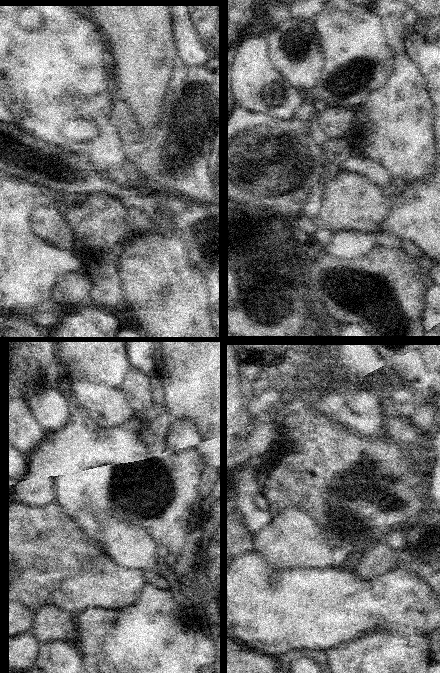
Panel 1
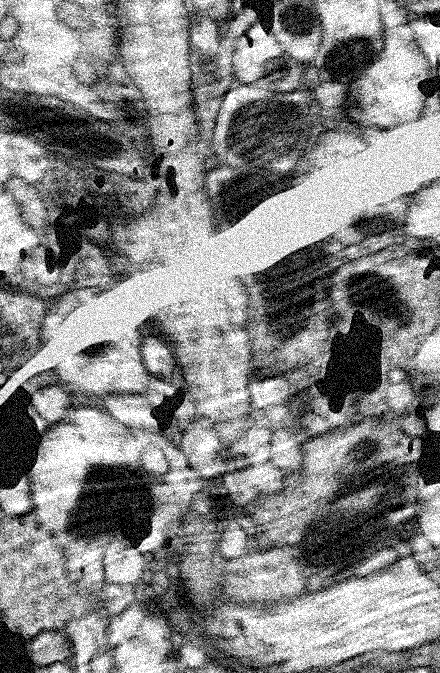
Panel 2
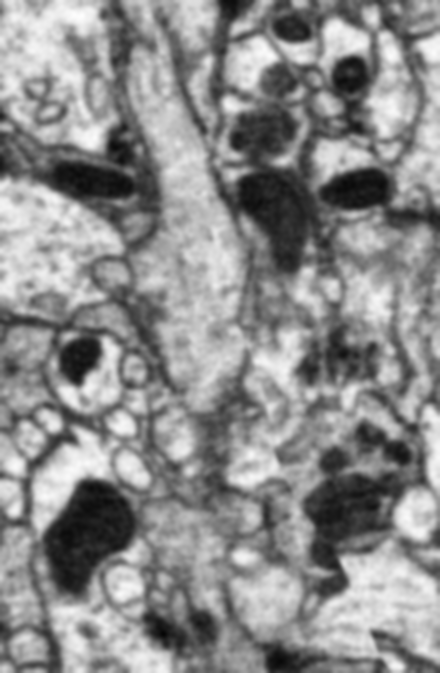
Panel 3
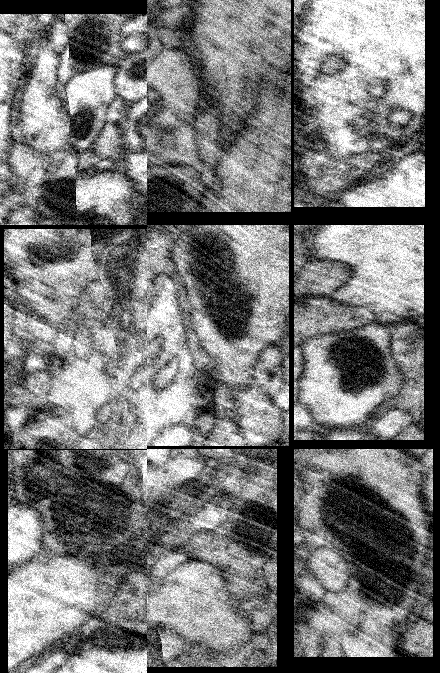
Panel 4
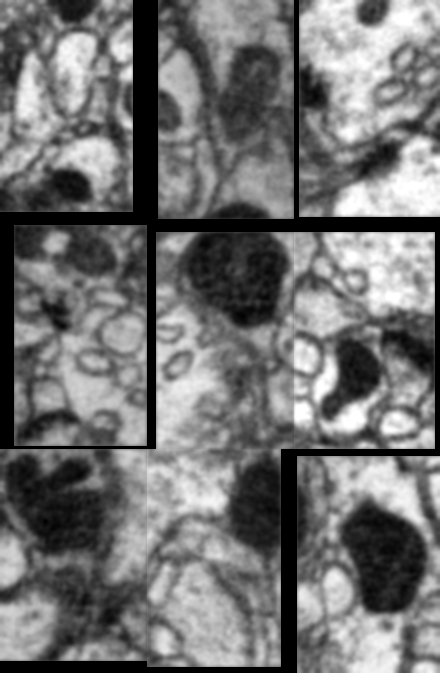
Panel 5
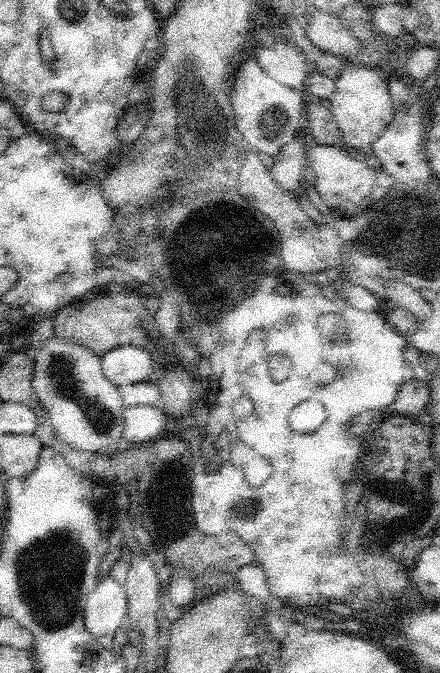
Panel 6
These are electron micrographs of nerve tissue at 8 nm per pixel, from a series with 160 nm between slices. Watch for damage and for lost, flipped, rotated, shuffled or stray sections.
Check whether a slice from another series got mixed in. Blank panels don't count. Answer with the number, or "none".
none

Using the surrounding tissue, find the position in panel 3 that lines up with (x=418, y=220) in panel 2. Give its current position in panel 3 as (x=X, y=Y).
(x=399, y=183)

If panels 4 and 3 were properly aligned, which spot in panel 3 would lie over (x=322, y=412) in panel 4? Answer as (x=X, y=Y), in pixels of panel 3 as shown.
(x=101, y=421)

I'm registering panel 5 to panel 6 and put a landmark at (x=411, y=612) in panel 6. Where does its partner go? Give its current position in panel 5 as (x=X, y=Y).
(x=27, y=616)

